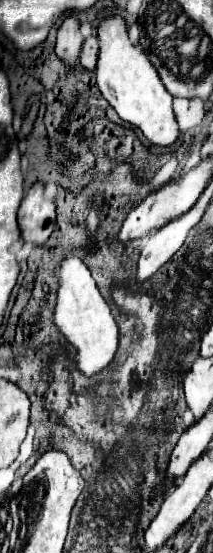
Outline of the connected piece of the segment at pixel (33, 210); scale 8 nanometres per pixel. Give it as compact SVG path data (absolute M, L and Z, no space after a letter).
M40 183L24 195L18 209L18 227L24 243L44 245L56 225L56 205L52 199L44 199L44 187Z

